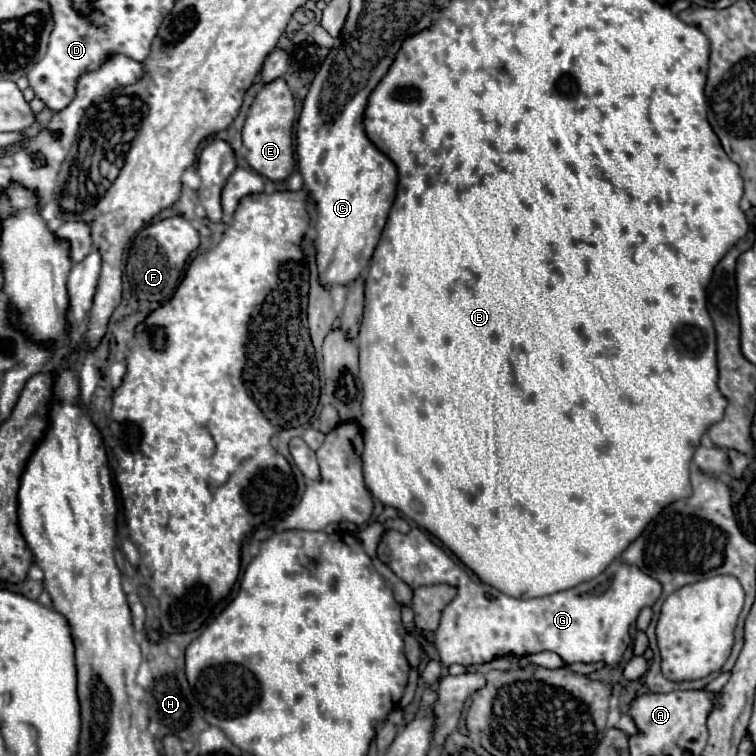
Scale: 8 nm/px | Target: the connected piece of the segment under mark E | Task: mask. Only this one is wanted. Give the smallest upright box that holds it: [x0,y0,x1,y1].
[242,78,296,182]

